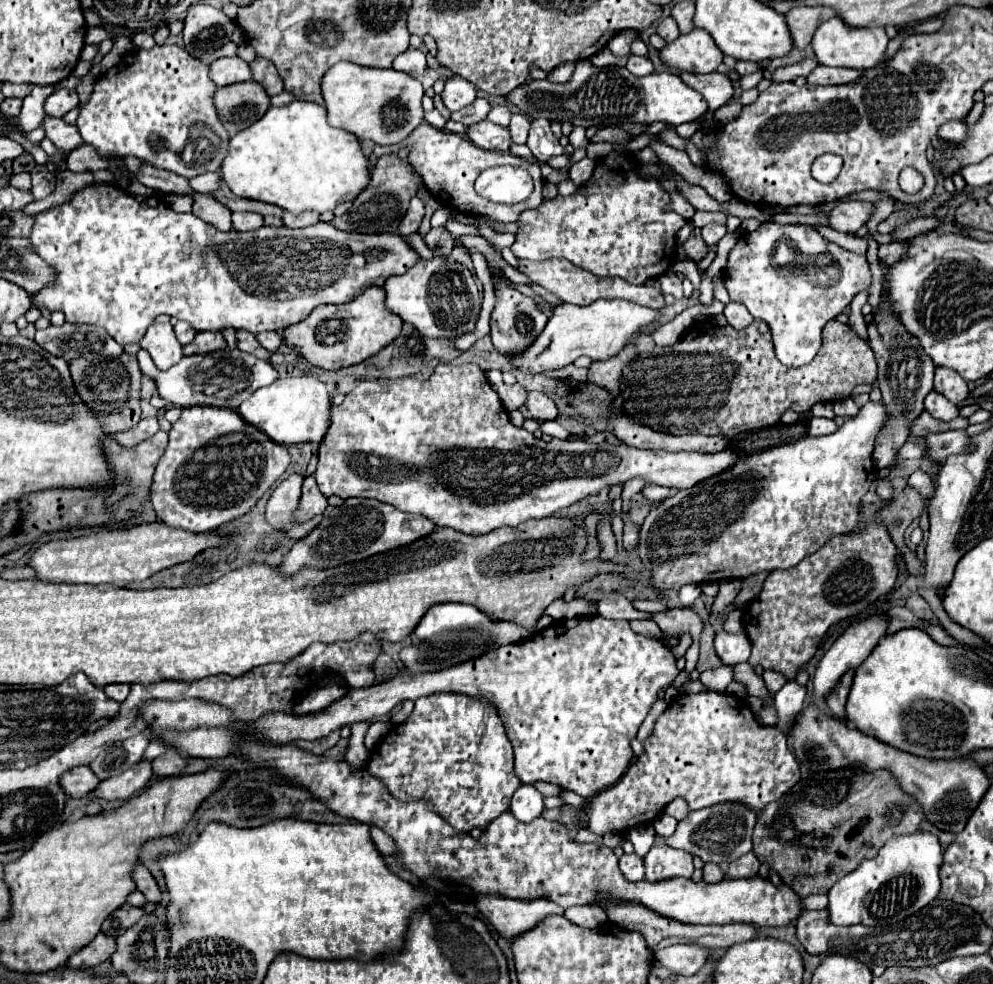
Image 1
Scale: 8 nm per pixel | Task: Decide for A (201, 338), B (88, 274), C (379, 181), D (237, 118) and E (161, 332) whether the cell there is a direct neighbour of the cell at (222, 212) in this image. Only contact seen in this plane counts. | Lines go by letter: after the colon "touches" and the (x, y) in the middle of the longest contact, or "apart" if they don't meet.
A: apart
B: touches (209, 223)
C: apart
D: apart
E: apart

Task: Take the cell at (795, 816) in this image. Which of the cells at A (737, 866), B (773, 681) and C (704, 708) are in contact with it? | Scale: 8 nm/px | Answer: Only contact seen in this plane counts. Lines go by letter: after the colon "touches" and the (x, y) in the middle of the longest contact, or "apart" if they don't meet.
A: touches (756, 856)
B: apart
C: touches (783, 794)

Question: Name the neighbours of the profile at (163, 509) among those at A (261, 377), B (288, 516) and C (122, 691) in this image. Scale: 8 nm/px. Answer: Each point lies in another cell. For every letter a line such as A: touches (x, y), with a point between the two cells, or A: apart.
A: touches (210, 406)
B: touches (275, 484)
C: apart

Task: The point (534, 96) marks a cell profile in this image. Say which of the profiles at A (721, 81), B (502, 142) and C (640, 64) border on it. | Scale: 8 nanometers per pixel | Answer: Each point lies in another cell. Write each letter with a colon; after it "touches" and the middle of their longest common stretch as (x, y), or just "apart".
A: touches (694, 89)
B: apart
C: touches (635, 74)

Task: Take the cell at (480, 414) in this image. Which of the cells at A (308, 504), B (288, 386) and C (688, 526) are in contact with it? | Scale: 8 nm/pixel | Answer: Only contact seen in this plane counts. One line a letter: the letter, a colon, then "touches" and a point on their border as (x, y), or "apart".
A: touches (318, 487)
B: touches (328, 425)
C: touches (710, 476)

